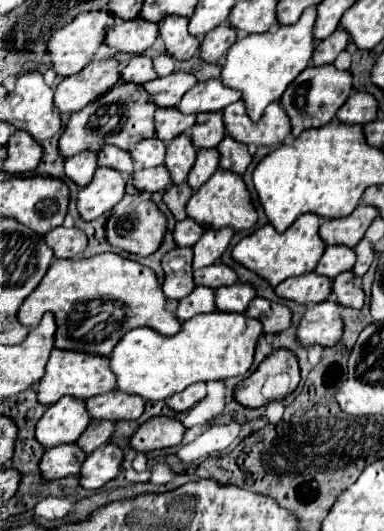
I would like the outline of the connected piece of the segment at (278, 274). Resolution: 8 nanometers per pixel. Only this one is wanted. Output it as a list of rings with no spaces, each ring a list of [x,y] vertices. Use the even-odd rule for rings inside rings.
[[[313,212],[301,214],[285,232],[277,232],[271,224],[265,224],[263,228],[259,228],[257,232],[245,236],[235,248],[233,248],[233,258],[255,270],[259,276],[263,276],[271,286],[277,286],[281,280],[291,278],[291,276],[299,276],[305,272],[315,270],[317,262],[321,260],[327,244],[323,244],[317,228],[321,224],[321,218]]]

